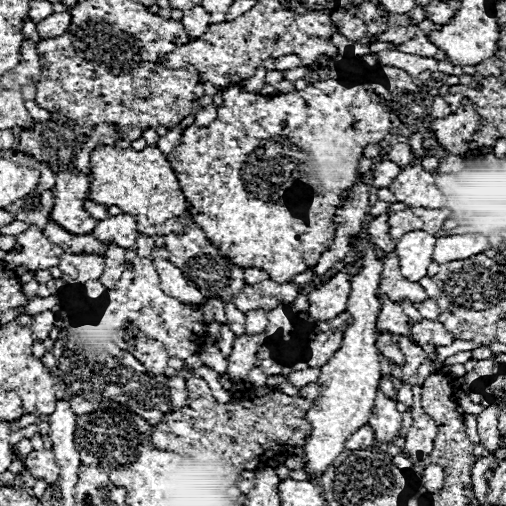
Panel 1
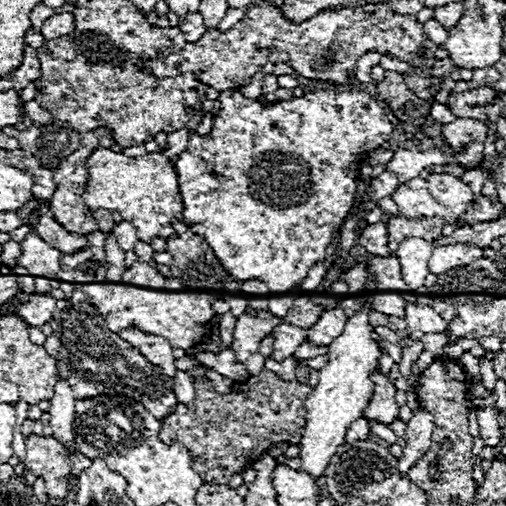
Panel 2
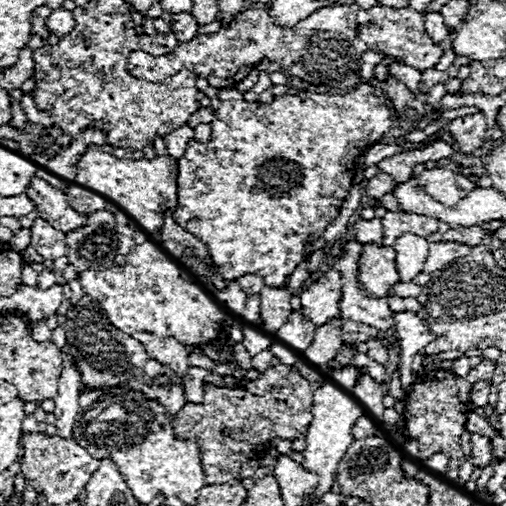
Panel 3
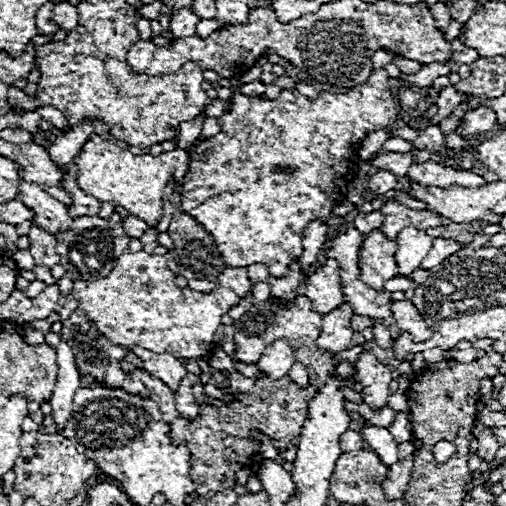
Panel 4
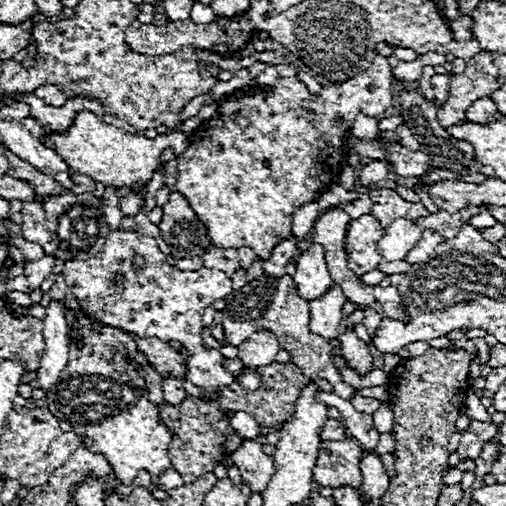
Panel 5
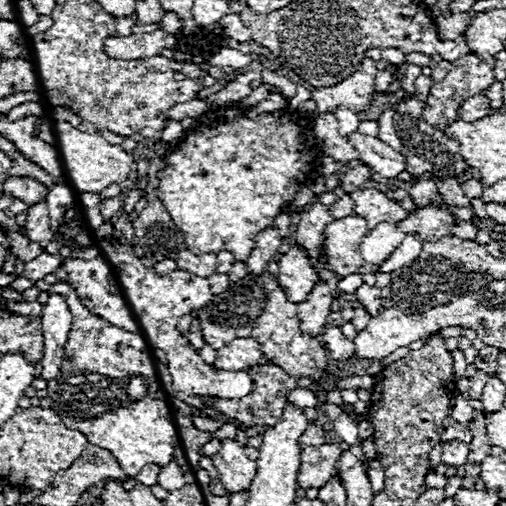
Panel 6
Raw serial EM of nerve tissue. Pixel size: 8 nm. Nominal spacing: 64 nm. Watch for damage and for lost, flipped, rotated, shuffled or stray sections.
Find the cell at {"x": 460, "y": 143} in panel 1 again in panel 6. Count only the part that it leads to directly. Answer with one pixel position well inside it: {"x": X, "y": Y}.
{"x": 476, "y": 108}

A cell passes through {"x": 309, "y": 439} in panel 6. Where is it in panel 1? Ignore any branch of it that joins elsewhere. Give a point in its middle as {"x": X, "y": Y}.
{"x": 363, "y": 439}

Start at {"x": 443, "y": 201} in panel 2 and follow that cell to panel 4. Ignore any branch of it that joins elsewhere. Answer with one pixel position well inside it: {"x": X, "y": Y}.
{"x": 430, "y": 175}

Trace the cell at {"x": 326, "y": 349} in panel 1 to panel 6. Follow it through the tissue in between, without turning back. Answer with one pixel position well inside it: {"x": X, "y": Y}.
{"x": 314, "y": 316}

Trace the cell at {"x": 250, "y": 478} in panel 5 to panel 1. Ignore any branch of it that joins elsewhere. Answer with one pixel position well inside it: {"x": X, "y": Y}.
{"x": 300, "y": 500}

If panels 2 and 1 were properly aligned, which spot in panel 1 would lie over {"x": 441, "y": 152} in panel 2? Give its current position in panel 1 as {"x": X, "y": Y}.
{"x": 442, "y": 145}

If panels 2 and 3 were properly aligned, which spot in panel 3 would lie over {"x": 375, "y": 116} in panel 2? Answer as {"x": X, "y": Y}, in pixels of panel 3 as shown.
{"x": 372, "y": 113}

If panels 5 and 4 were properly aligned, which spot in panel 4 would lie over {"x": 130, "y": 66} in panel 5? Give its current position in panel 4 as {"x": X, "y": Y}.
{"x": 134, "y": 85}

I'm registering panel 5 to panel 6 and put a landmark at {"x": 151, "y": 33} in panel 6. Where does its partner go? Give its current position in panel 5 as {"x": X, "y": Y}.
{"x": 175, "y": 25}

